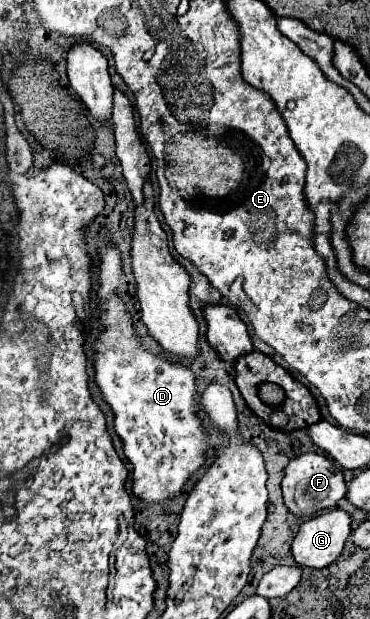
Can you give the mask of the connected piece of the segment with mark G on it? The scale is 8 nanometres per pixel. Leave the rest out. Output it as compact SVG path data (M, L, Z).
M329 509L301 523L291 551L301 567L321 569L331 565L351 535L351 517L343 509Z

